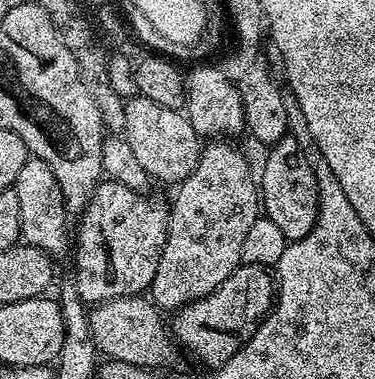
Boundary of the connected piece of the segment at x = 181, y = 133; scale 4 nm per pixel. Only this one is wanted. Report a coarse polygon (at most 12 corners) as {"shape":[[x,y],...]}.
{"shape":[[125,100],[123,137],[148,176],[176,186],[203,138],[184,111]]}

